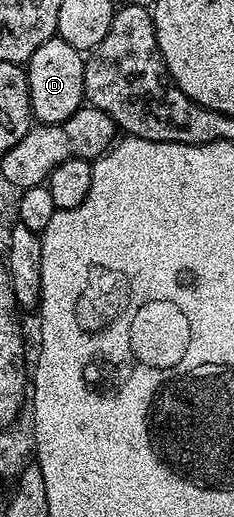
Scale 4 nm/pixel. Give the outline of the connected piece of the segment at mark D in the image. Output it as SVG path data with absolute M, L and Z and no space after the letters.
M60 38L49 39L32 53L24 70L30 90L30 114L39 124L59 123L84 106L84 69L86 60L83 52L77 51L68 41Z

